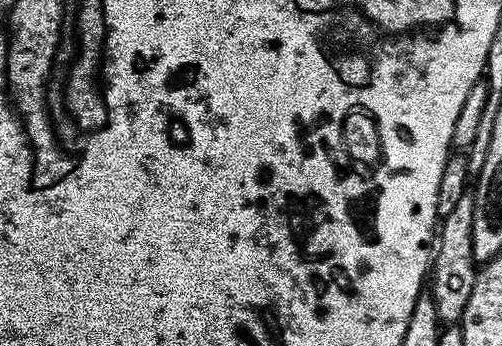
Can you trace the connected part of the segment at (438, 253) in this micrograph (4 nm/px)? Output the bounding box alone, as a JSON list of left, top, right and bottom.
[427,193,479,325]

